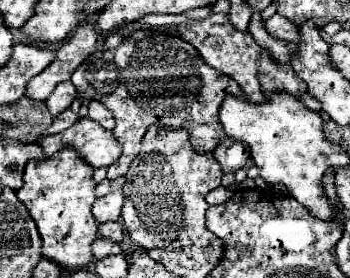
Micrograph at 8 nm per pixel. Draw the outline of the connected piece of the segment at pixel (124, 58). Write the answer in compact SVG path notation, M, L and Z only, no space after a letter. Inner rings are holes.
M139 30L125 40L127 42L121 42L115 50L91 54L71 76L71 82L83 98L99 100L113 112L115 120L119 120L113 132L125 152L117 158L115 164L107 168L107 178L115 180L127 174L129 164L139 154L139 142L153 122L161 122L171 128L181 126L189 130L191 144L199 152L213 152L225 136L219 122L219 106L227 94L239 94L239 98L245 98L243 90L239 90L239 84L235 84L235 80L227 78L223 72L207 66L203 58L199 58L199 52L179 36ZM91 70L117 72L111 72L109 78L91 80ZM131 106L139 106L139 110L131 114Z

